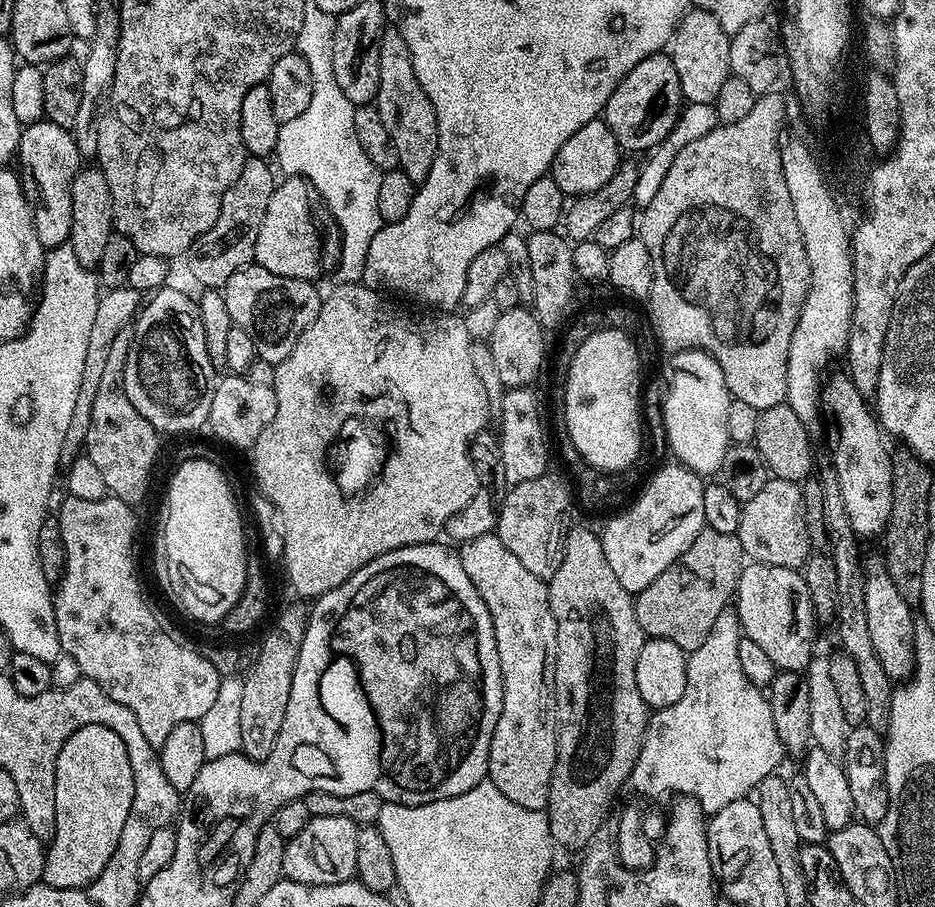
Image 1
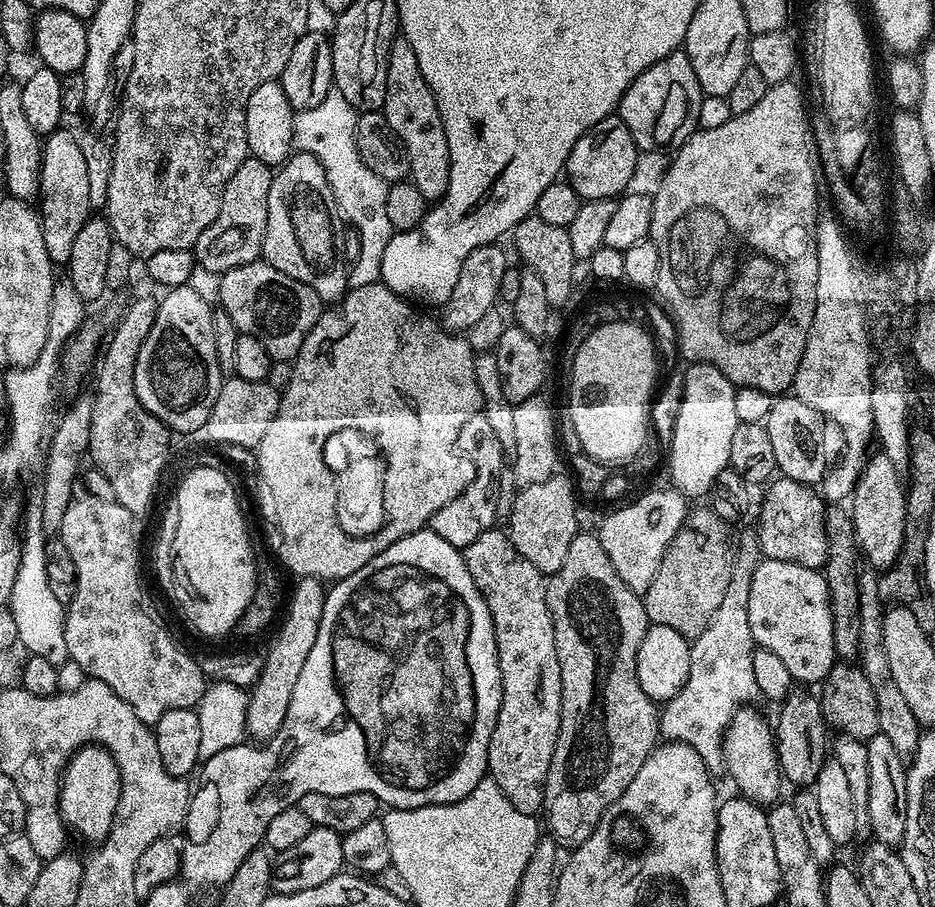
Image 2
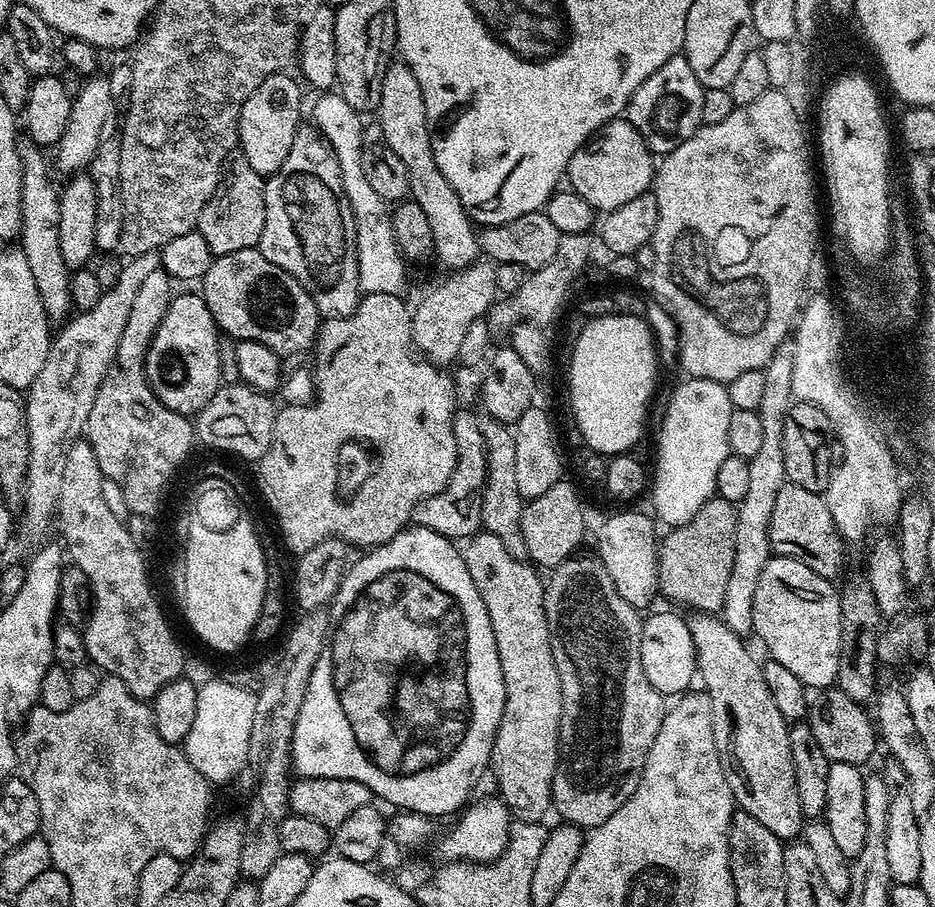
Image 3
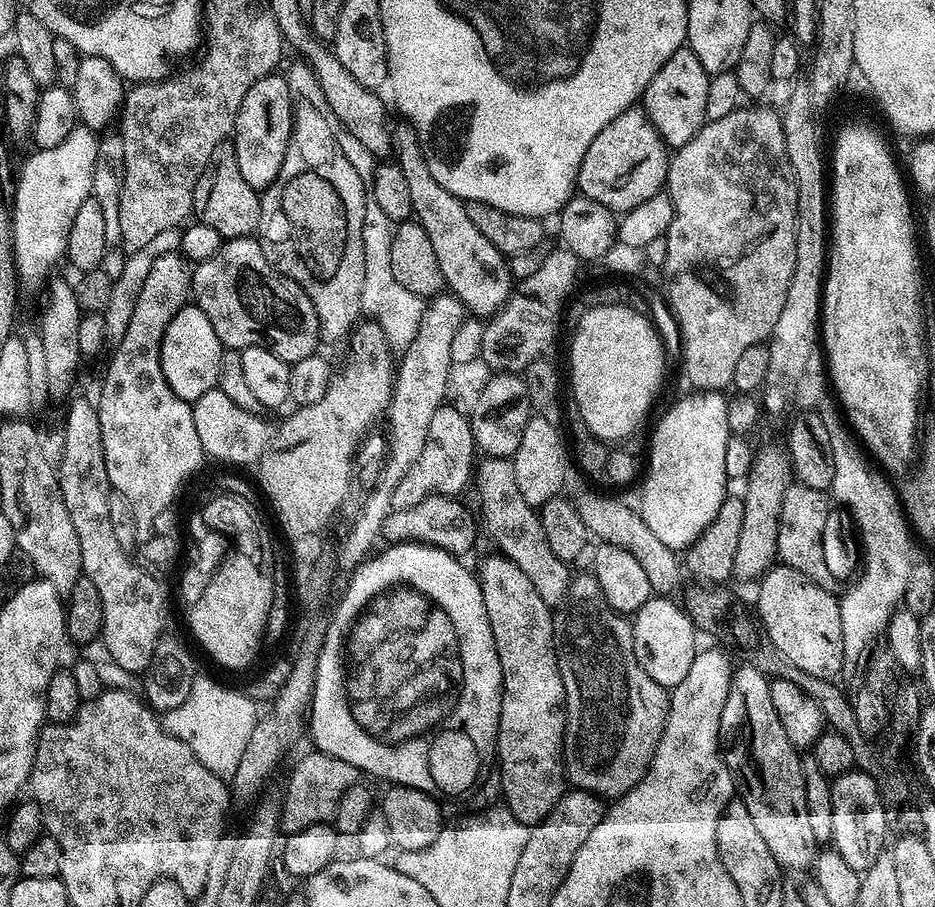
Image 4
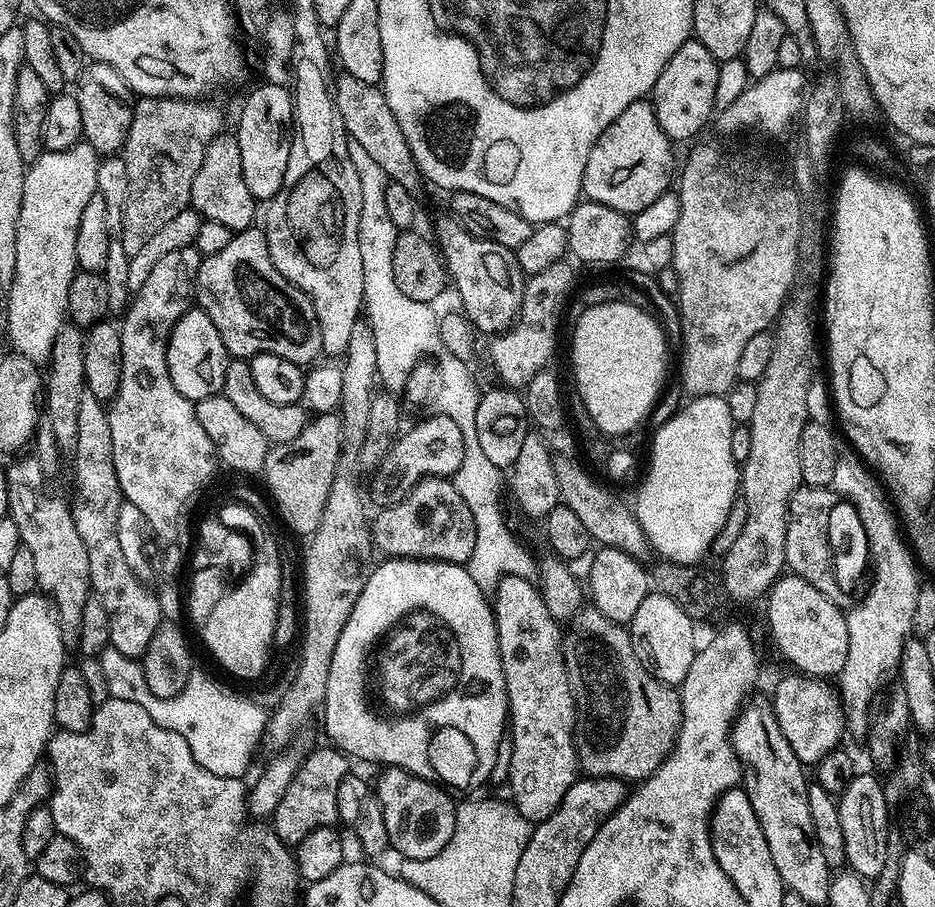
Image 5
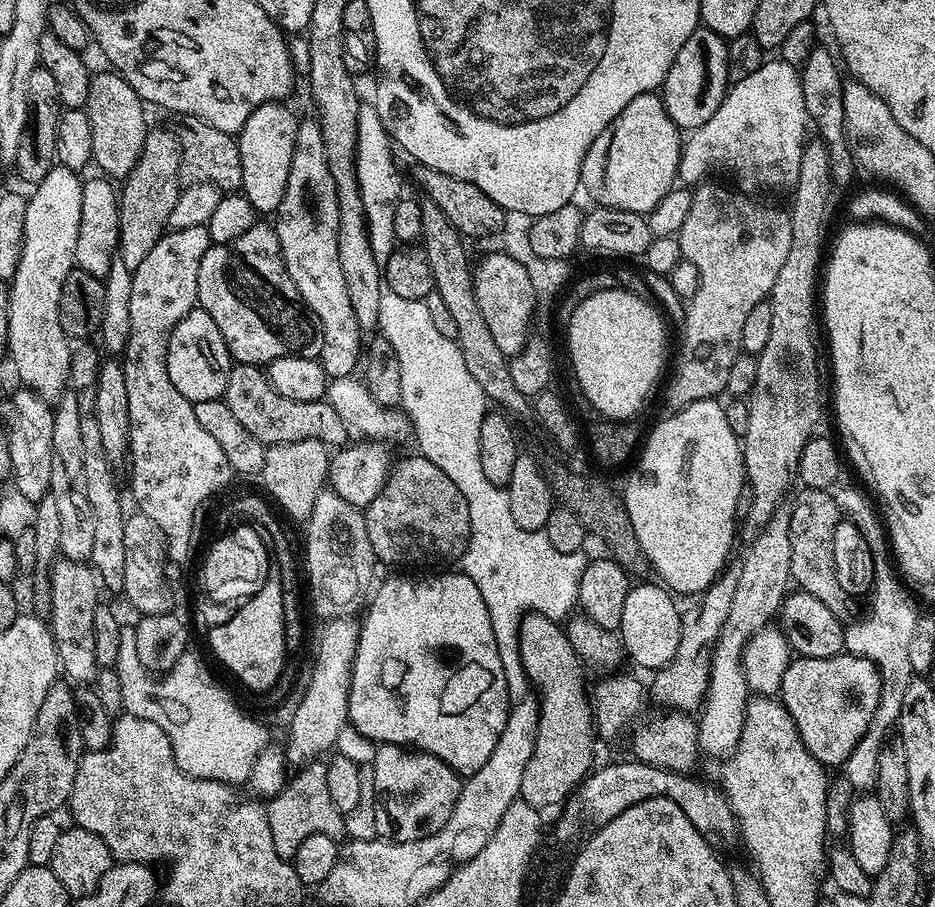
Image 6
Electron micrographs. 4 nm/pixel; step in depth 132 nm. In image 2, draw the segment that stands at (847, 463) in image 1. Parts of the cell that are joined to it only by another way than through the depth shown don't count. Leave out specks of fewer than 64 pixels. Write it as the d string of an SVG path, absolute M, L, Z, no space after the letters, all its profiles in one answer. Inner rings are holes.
M880 450L869 455L868 461L864 463L864 473L856 481L856 488L850 497L850 513L859 555L863 559L865 556L873 564L869 565L876 570L887 570L898 558L902 546L908 501L905 487L901 487L900 482L901 475L895 472L890 459Z

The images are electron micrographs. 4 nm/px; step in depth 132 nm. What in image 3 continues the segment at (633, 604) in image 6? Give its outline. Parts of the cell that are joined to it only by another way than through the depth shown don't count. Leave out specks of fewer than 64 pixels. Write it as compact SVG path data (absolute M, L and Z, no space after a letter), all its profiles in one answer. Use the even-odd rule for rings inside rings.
M656 612L645 615L640 626L640 657L642 670L661 696L676 698L693 687L692 679L698 676L696 666L696 647L690 638L687 619L676 612Z

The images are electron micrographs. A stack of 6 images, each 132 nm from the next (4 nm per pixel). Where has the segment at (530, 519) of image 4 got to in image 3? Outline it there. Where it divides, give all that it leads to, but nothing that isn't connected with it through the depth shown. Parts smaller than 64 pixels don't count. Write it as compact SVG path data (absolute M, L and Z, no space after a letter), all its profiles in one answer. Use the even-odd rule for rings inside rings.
M487 414L480 416L482 442L486 442L486 486L482 490L483 531L495 534L506 545L510 554L524 558L528 555L526 542L522 540L522 510L525 506L524 497L518 494L516 481L516 437L513 429L507 424L498 422Z

